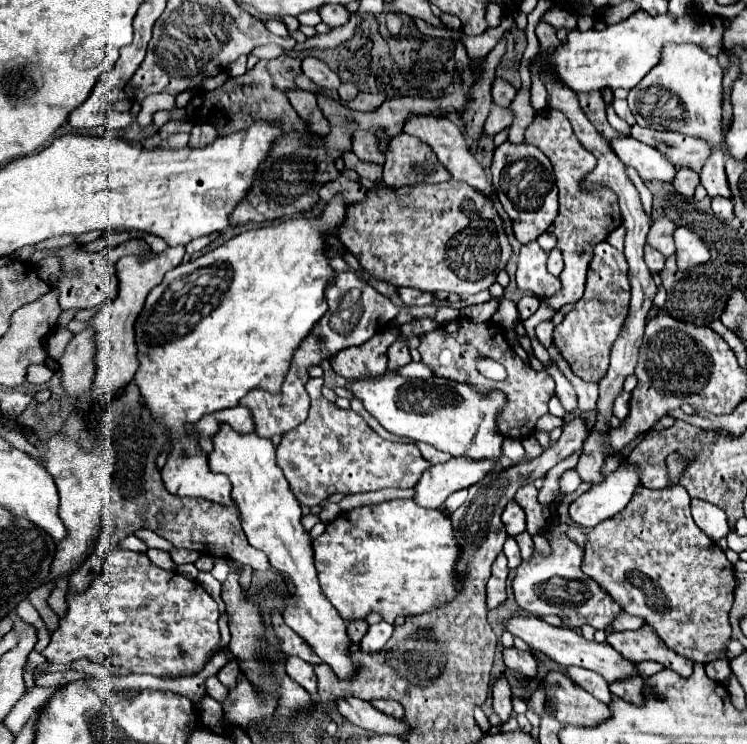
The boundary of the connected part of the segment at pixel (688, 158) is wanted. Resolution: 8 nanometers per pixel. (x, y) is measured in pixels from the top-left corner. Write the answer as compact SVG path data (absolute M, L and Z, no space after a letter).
M633 125L631 137L659 149L661 153L667 155L667 159L673 165L681 163L683 167L691 167L697 173L711 153L711 147L705 145L703 141L697 141L695 137L685 137L673 131L655 131L655 129L643 129L639 125Z

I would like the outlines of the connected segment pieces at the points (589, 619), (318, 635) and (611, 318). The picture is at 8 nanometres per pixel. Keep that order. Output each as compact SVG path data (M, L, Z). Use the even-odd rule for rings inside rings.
M549 525L543 531L545 539L551 545L549 555L541 555L533 551L529 561L523 561L517 567L517 575L513 579L513 591L519 607L533 615L557 615L563 621L563 627L577 629L581 625L591 625L595 629L609 629L613 619L623 613L621 605L605 593L593 579L585 577L579 569L581 565L581 553L583 549L567 537L567 533L561 533L557 525Z
M221 425L217 437L213 439L213 453L209 455L209 467L213 473L223 473L229 477L233 489L231 499L239 511L241 527L255 549L261 549L273 569L281 573L283 583L291 581L295 589L287 589L283 619L285 623L303 637L311 649L331 667L337 679L353 679L359 665L351 661L351 639L347 635L345 619L329 605L319 583L313 565L311 535L301 523L301 503L293 495L281 467L275 459L275 445L271 439L261 439L259 435L237 435L229 425Z
M607 243L597 245L587 273L587 285L583 297L575 303L575 309L565 315L563 323L553 329L553 345L569 363L571 371L585 381L599 383L607 373L611 345L617 339L617 333L621 333L621 327L629 311L631 287L627 271L629 265L625 261L623 251L617 251L613 245Z

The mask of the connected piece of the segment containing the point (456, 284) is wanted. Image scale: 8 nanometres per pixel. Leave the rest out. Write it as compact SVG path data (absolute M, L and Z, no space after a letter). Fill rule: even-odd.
M453 179L441 185L415 185L405 189L387 189L383 185L383 189L369 191L365 201L347 207L345 221L337 227L337 237L357 261L381 281L431 293L449 291L461 297L489 289L511 257L511 245L497 209L493 209L477 189Z

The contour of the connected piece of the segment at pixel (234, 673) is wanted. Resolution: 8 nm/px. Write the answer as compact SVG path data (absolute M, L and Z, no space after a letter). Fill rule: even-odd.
M229 661L219 673L217 673L217 679L223 683L223 685L227 685L227 687L231 687L231 685L237 685L237 677L241 675L241 669L239 669L239 665L237 665L237 661Z

